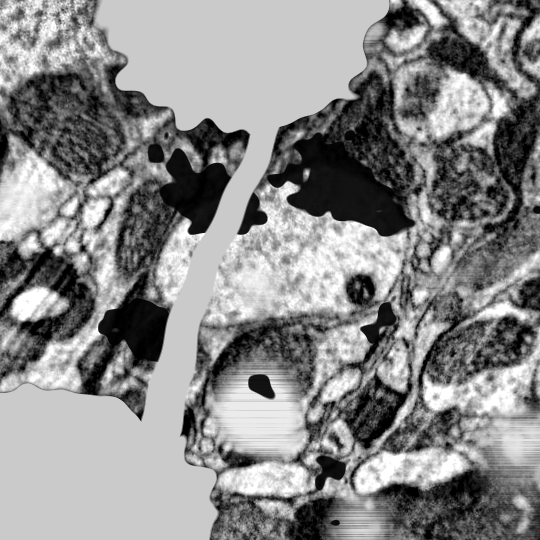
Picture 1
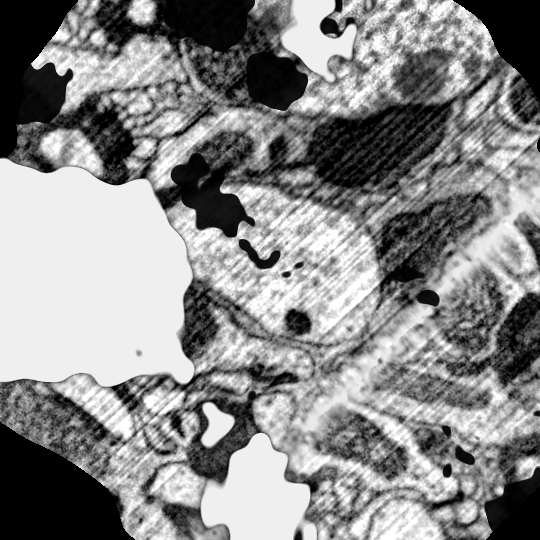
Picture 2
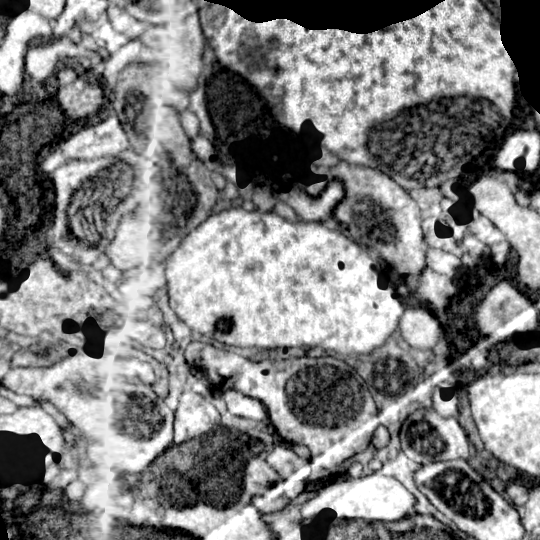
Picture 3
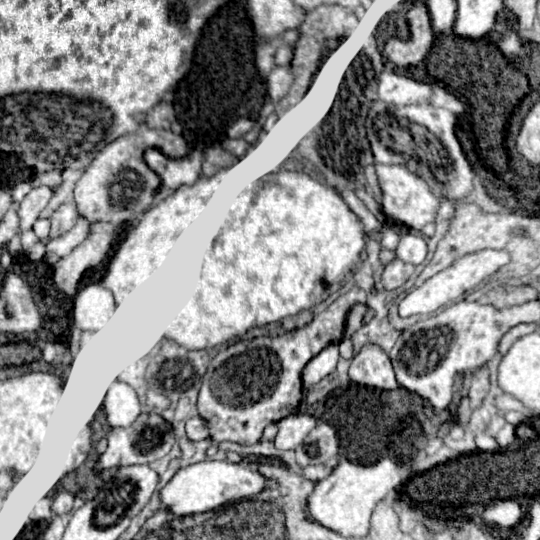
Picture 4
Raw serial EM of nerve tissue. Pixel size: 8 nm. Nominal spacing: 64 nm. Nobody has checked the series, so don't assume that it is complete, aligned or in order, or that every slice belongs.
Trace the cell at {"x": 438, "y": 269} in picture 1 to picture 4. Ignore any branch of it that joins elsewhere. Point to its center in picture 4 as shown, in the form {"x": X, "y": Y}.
{"x": 413, "y": 249}

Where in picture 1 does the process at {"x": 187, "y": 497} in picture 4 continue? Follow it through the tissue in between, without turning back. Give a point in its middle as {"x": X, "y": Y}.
{"x": 258, "y": 479}

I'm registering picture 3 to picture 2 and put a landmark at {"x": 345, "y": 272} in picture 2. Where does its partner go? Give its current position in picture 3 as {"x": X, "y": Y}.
{"x": 208, "y": 258}

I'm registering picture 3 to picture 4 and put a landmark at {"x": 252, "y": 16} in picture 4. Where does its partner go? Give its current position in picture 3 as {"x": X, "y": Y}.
{"x": 206, "y": 80}

